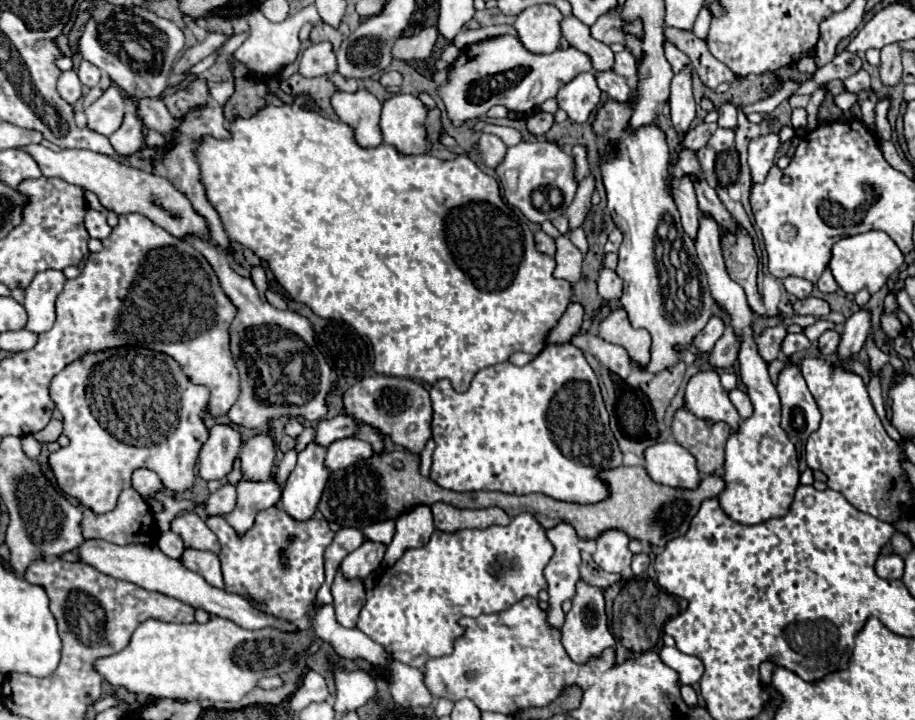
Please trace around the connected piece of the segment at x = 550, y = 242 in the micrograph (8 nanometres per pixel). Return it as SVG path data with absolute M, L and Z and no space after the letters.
M538 231L538 233L534 235L534 241L536 241L536 249L538 249L540 253L544 253L544 255L554 255L554 251L556 251L554 239L548 237L544 231Z

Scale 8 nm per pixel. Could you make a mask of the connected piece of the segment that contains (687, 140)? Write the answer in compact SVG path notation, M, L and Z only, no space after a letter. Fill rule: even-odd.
M700 123L698 127L694 127L694 129L688 131L688 135L684 137L684 143L682 143L682 145L688 147L688 149L698 151L698 149L706 147L708 139L712 137L712 133L714 133L716 129L718 129L716 123Z

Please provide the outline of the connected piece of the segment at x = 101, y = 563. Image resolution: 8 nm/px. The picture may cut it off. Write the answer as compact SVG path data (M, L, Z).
M86 539L84 545L80 545L80 549L74 549L74 551L76 551L76 555L82 563L92 565L98 571L102 571L102 573L106 573L114 579L130 581L130 583L140 585L142 589L170 595L174 599L180 599L180 601L196 607L196 609L204 609L210 615L230 619L244 629L254 631L254 629L270 627L270 629L288 629L288 633L292 633L292 629L300 629L300 625L296 625L296 623L290 623L290 621L284 621L284 619L278 619L278 617L272 617L264 611L254 609L240 595L234 595L234 593L228 593L228 591L222 591L222 589L208 585L198 573L192 573L180 561L170 559L156 545L152 545L152 547L146 547L146 545L124 545L124 547L120 547L120 545L108 543L104 539Z

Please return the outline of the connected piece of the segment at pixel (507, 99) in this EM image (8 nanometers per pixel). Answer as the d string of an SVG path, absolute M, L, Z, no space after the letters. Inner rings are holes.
M498 35L464 49L482 49L476 57L466 63L454 63L448 67L448 77L436 87L446 113L454 127L470 119L480 119L494 105L504 105L514 113L532 113L546 99L556 97L558 89L572 81L572 77L592 71L590 59L578 49L556 49L550 55L534 55L524 49L524 45L514 35Z

